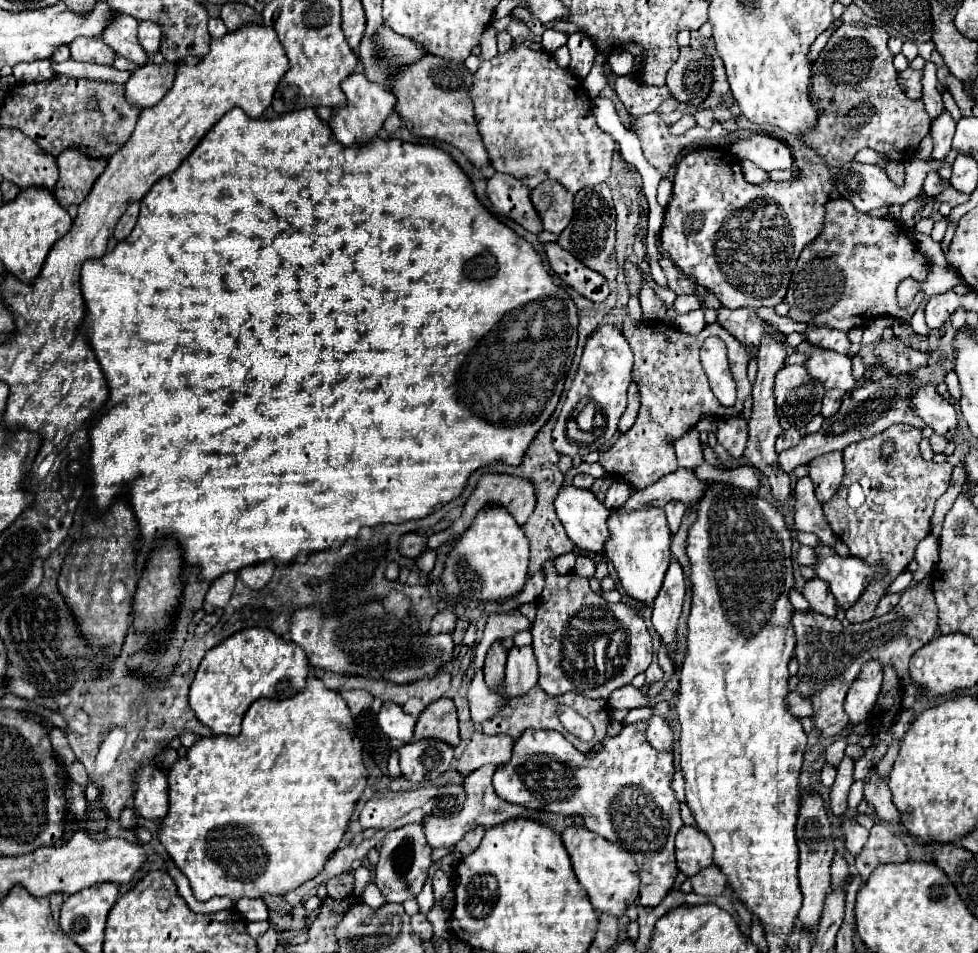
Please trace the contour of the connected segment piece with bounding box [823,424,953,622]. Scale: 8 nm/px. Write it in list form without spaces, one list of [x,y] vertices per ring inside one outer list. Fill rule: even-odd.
[[[897,424],[883,434],[849,444],[843,450],[845,476],[835,496],[823,504],[825,518],[837,538],[849,546],[851,556],[869,562],[869,566],[877,566],[879,562],[887,566],[887,574],[871,582],[859,602],[849,608],[849,622],[863,622],[873,616],[885,588],[909,566],[917,544],[929,536],[933,504],[949,486],[951,464],[925,462],[919,452],[919,442],[921,430],[909,424]],[[889,440],[893,442],[893,454],[885,460],[883,444]]]

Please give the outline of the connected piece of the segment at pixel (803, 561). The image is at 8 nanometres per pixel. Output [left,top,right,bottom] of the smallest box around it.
[797,546,817,567]

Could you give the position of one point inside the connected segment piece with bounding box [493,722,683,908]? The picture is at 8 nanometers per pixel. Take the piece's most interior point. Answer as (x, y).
(624, 794)

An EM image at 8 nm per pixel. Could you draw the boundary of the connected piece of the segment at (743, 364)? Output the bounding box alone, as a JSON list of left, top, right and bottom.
[599,316,751,490]

